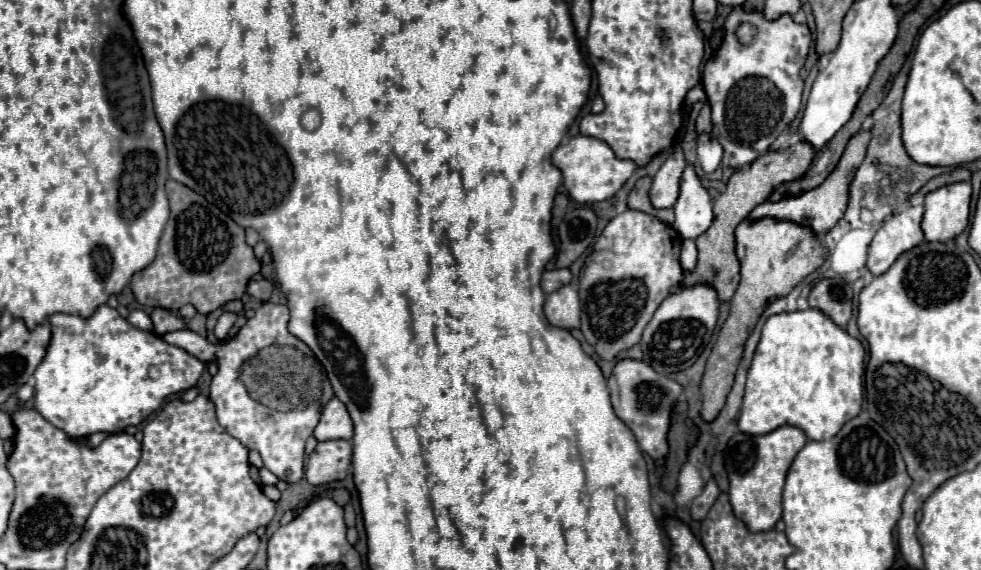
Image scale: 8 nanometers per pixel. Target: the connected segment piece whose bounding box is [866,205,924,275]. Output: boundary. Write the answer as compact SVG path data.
M912 205L900 215L886 217L882 225L878 227L870 251L866 267L872 271L872 275L886 273L892 267L892 261L900 257L900 253L906 253L908 249L914 249L924 241L920 221L924 215L922 205Z

